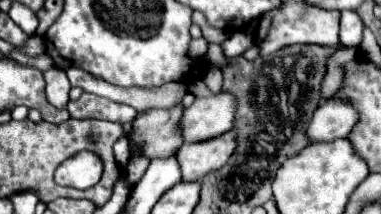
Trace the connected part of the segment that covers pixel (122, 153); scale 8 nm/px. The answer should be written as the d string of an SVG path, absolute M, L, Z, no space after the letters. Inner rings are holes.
M124 136L116 141L113 146L114 157L119 165L124 168L129 161L130 152L129 152L129 142L127 137Z

